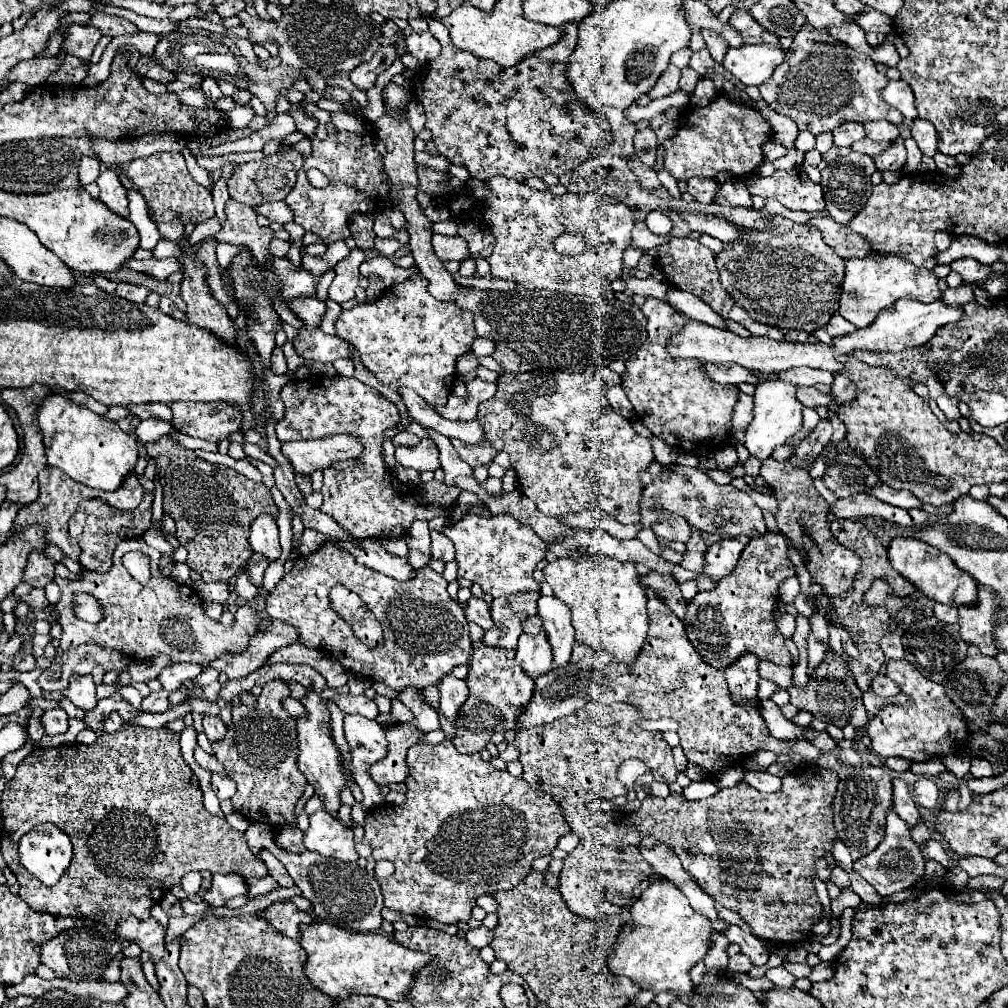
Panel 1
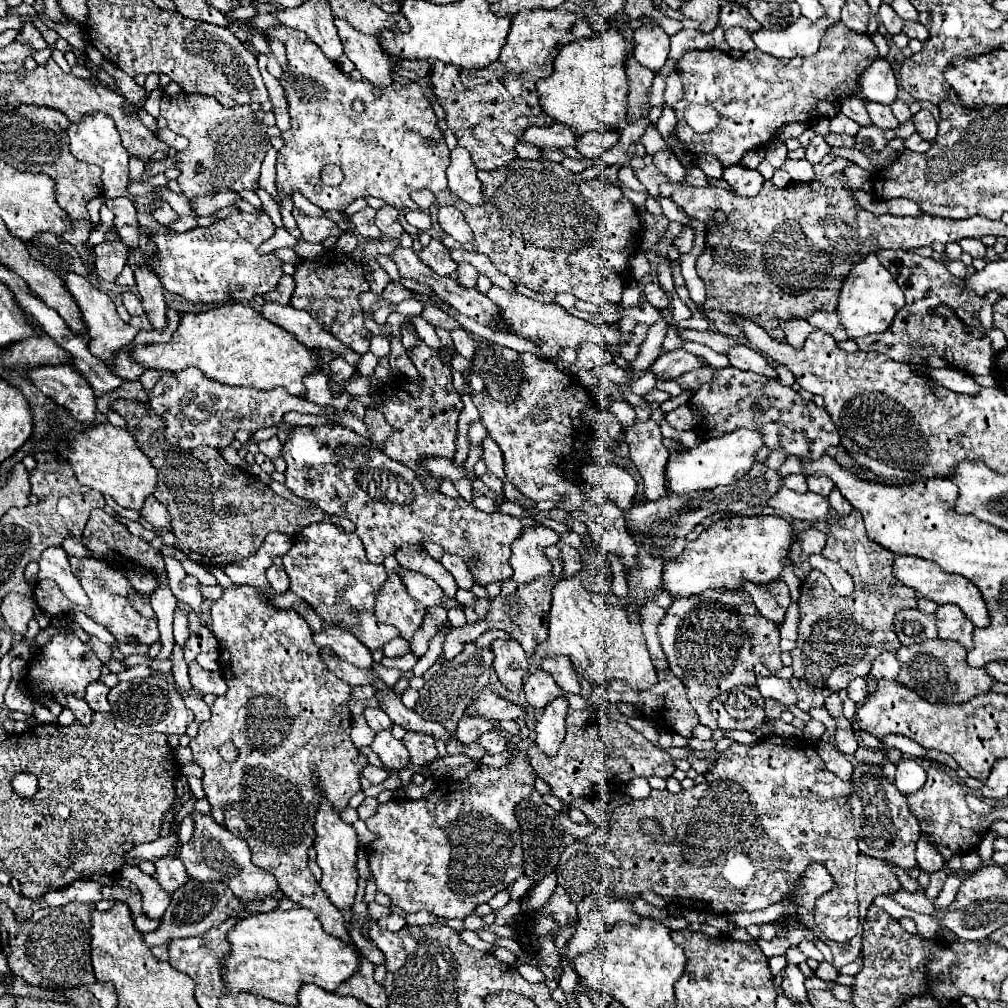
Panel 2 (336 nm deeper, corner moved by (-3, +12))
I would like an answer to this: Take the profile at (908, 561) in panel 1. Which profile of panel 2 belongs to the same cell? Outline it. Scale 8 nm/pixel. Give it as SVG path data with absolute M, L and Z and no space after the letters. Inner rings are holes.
M896 556L894 574L896 574L896 578L898 578L904 586L914 588L918 594L922 594L924 598L934 600L936 604L956 604L956 606L968 616L968 620L972 620L974 626L978 626L978 628L988 626L990 616L988 616L988 610L986 610L986 606L984 606L982 594L980 594L978 588L976 588L974 584L970 584L970 580L966 580L964 576L960 576L960 574L948 574L948 572L940 570L938 564L926 562L926 560L916 558L916 556Z

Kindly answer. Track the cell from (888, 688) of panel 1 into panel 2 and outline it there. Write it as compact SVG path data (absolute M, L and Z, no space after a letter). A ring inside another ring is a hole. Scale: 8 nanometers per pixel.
M854 678L850 684L848 684L848 698L856 704L862 704L868 696L868 684L864 678Z

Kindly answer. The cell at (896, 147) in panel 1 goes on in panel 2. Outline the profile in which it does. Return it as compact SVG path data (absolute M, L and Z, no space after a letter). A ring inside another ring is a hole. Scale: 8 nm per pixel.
M864 102L866 104L866 110L868 110L868 114L870 114L870 120L878 126L878 128L884 128L884 130L894 130L894 128L898 128L898 120L894 118L894 114L892 114L892 110L890 110L890 106L886 106L886 104L878 104L878 102Z

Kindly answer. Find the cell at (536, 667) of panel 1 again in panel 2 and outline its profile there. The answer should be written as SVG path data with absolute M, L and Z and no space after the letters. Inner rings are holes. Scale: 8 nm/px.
M536 670L532 672L532 676L526 676L522 690L526 694L526 704L532 710L542 710L546 704L550 704L550 700L562 694L562 688L544 670Z

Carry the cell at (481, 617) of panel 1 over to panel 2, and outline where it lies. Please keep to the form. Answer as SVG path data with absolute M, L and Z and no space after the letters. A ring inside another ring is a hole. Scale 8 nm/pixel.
M494 640L492 646L494 650L494 670L502 686L510 692L520 692L524 684L524 676L528 672L528 658L522 650L522 646L516 640L502 642Z

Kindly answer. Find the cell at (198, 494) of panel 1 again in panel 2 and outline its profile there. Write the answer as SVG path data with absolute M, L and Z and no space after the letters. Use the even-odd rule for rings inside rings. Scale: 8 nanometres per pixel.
M118 398L110 406L128 424L126 430L136 438L138 448L150 458L158 472L158 488L154 498L162 502L172 516L172 530L178 548L194 562L212 568L238 562L252 556L270 532L294 536L314 522L332 522L346 532L354 532L354 524L346 516L330 516L316 506L298 506L274 494L256 476L228 466L216 448L200 446L190 452L174 450L164 442L164 420L146 404Z

